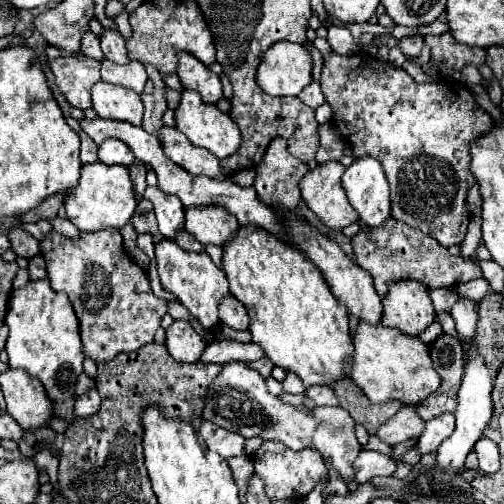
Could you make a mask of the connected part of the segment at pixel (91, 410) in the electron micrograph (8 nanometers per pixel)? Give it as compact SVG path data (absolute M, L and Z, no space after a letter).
M95 388L89 390L87 394L83 394L83 396L79 396L79 398L75 400L73 416L75 416L75 418L87 418L87 416L93 416L93 414L99 410L99 402L101 402L101 398L99 398L97 390L95 390Z

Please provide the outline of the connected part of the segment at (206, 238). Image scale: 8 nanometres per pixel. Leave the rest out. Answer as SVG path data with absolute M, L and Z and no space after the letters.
M189 206L185 208L185 230L203 246L223 246L237 232L237 218L223 206Z

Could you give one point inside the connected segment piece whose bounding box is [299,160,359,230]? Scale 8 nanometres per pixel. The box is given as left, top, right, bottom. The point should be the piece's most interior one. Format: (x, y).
(321, 188)

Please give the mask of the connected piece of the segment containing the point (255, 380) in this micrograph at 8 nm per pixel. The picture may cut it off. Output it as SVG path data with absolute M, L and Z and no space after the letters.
M227 362L207 388L203 420L209 420L229 432L237 432L243 438L259 436L263 440L281 440L289 448L317 448L323 458L331 460L333 468L341 472L345 482L353 480L353 460L361 452L361 444L355 438L355 424L349 412L343 408L305 408L291 406L269 394L265 378L245 362Z

